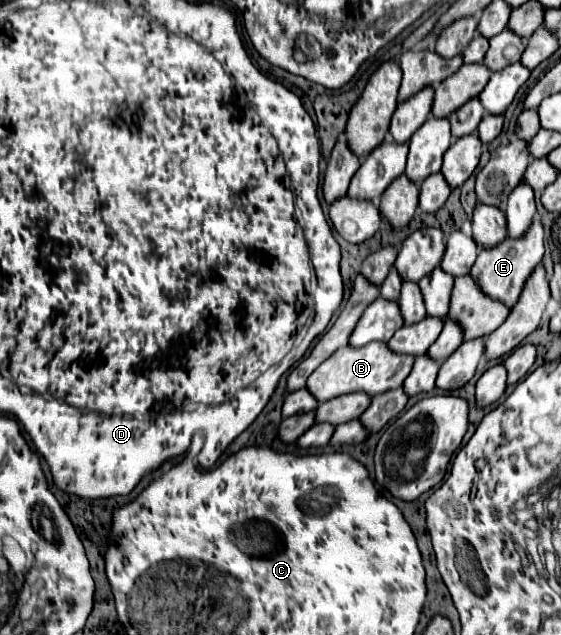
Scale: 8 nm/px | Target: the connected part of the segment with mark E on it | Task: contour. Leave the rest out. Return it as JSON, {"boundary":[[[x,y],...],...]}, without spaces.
{"boundary":[[[535,219],[529,225],[529,231],[521,235],[521,239],[503,239],[501,243],[497,243],[497,247],[481,249],[475,265],[471,267],[471,275],[489,297],[503,301],[507,307],[513,307],[527,277],[541,263],[541,259],[543,259],[543,225],[539,219]]]}

